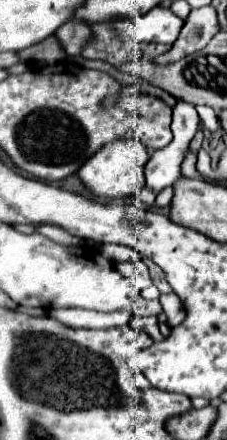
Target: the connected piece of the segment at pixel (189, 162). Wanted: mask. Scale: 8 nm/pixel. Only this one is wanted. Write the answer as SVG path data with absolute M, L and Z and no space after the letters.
M186 153L186 159L184 159L184 163L182 163L182 173L186 175L186 177L196 177L196 179L206 179L206 177L202 177L196 169L194 169L194 163L196 163L196 157L192 155L192 153Z

